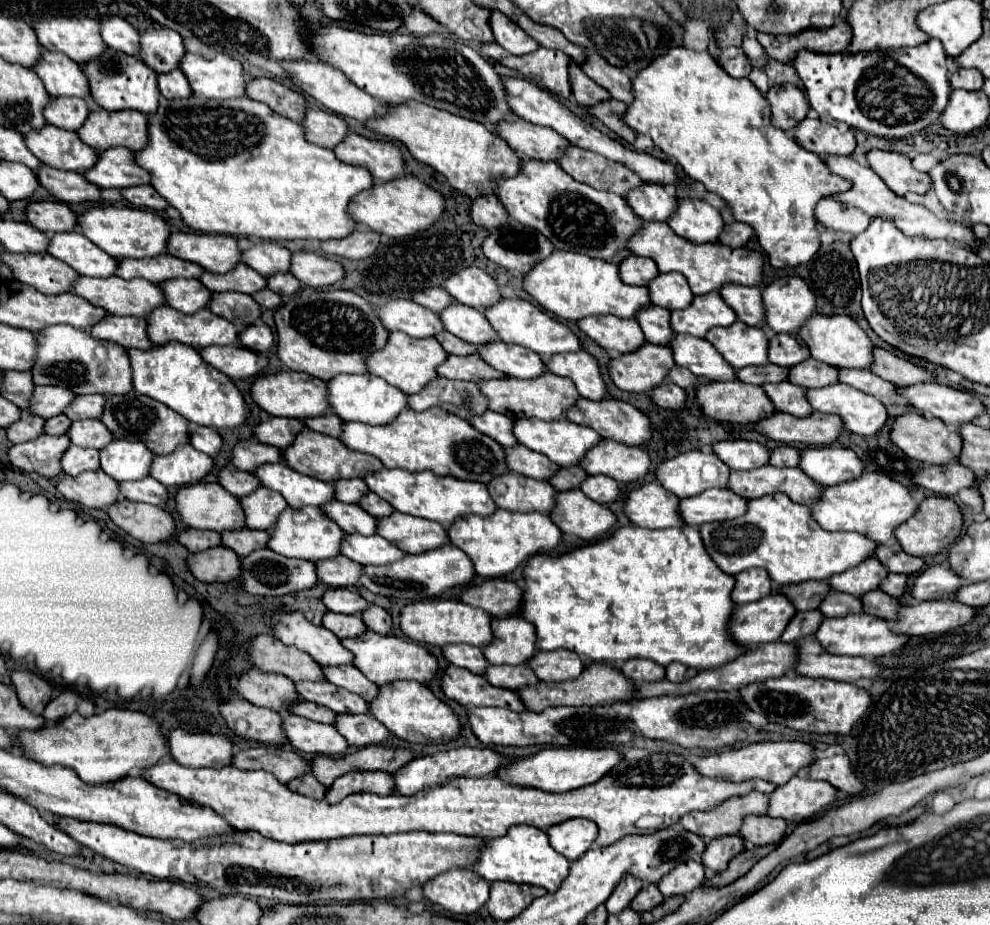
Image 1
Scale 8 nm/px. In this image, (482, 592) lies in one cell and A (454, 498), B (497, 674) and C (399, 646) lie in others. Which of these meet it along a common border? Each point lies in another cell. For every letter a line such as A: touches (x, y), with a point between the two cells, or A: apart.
A: apart
B: apart
C: apart

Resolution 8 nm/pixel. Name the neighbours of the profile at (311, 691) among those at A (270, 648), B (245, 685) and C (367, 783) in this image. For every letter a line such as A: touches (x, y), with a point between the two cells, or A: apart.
A: touches (310, 681)
B: touches (297, 691)
C: apart

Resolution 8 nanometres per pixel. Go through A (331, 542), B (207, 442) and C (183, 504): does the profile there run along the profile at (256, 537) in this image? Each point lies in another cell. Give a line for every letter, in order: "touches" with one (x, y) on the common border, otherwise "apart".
A: touches (268, 539)
B: apart
C: touches (232, 530)

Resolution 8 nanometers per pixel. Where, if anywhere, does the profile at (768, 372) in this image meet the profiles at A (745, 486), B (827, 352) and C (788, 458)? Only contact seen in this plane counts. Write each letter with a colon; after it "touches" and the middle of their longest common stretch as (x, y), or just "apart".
A: apart
B: apart
C: apart

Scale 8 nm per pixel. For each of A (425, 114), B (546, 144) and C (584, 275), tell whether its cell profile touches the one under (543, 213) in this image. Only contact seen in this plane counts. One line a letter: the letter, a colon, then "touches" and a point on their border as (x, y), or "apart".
A: touches (508, 176)
B: touches (540, 159)
C: touches (584, 254)

